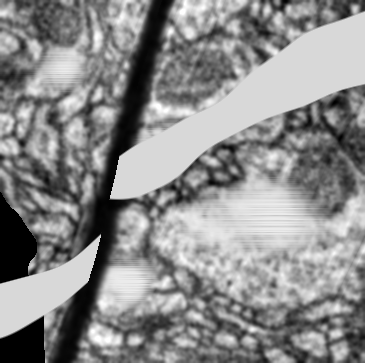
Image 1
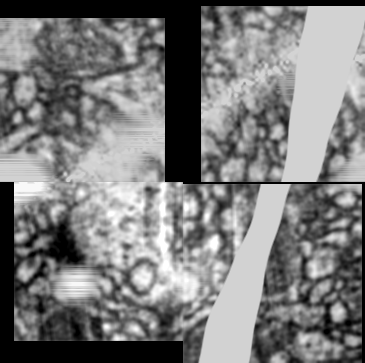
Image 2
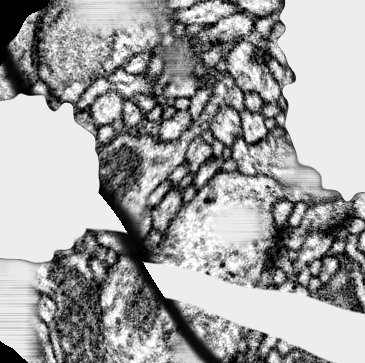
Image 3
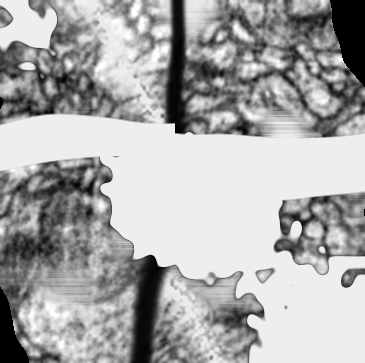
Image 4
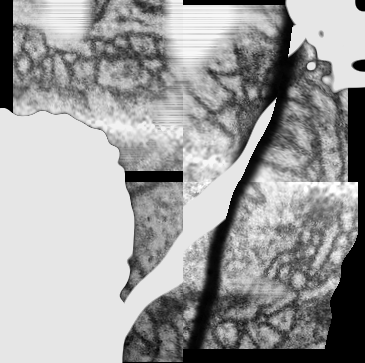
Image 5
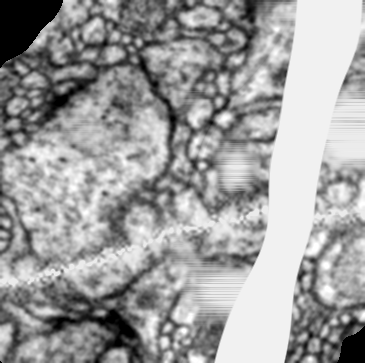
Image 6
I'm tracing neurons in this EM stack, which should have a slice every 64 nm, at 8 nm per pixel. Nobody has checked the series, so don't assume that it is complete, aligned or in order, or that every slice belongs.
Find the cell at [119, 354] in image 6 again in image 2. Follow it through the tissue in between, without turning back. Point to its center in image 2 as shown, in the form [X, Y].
[276, 361]

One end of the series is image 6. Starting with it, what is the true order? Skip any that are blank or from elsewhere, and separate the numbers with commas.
6, 5, 2, 3, 1, 4

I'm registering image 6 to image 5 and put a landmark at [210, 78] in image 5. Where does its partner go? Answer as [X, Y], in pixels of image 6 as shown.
[233, 250]

